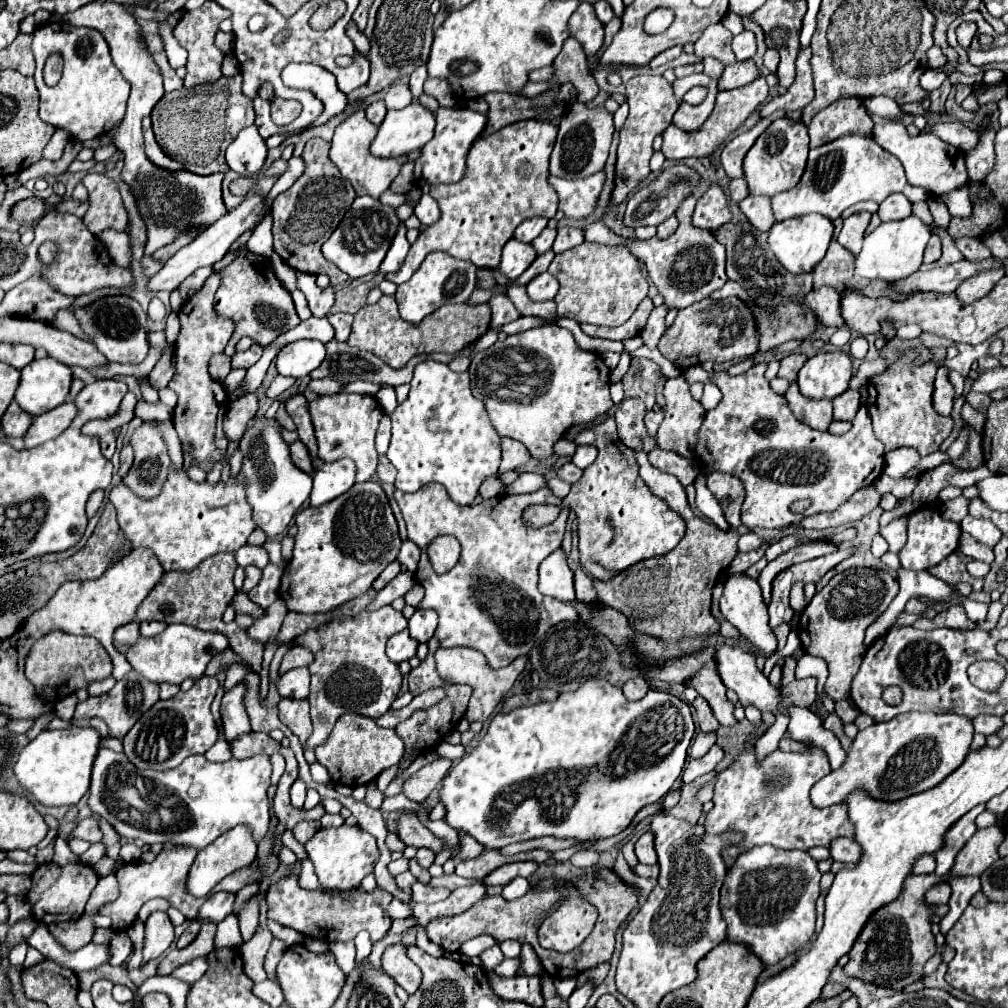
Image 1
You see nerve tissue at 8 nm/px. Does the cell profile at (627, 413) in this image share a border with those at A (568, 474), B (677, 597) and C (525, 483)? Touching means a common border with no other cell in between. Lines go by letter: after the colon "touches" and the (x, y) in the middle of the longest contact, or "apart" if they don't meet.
A: apart
B: touches (641, 448)
C: apart

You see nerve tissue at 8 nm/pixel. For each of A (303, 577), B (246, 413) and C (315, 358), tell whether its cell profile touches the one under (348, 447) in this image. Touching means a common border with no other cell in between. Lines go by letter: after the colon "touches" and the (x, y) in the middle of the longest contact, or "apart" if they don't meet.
A: touches (364, 481)
B: apart
C: apart

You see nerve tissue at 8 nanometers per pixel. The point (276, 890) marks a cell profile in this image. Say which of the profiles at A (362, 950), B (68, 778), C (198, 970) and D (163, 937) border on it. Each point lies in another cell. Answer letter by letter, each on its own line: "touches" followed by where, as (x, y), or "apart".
A: touches (367, 932)
B: apart
C: apart
D: apart

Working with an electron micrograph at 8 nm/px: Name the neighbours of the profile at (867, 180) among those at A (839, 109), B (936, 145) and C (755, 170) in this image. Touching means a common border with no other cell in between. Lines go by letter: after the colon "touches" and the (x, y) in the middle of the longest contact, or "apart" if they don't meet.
A: touches (842, 136)
B: touches (900, 165)
C: touches (799, 179)

